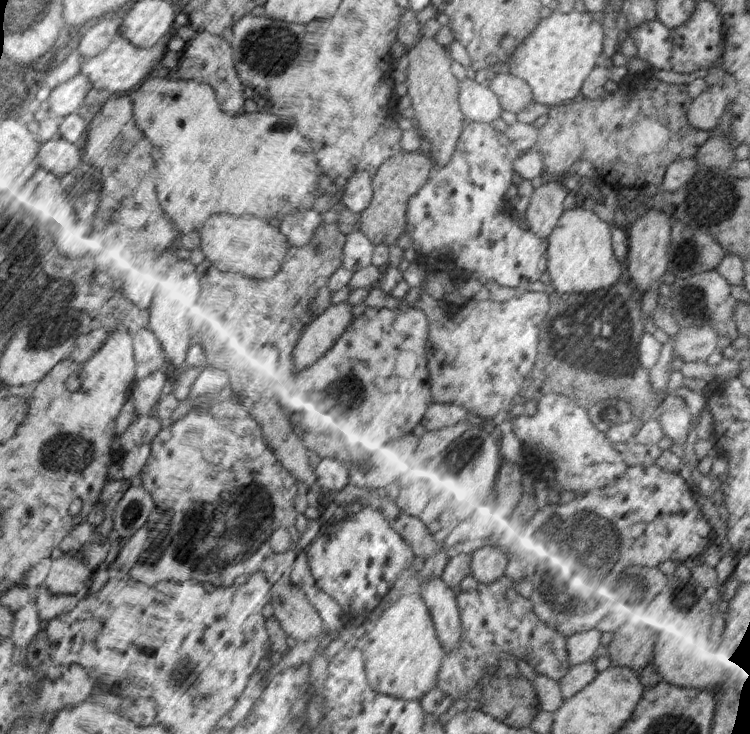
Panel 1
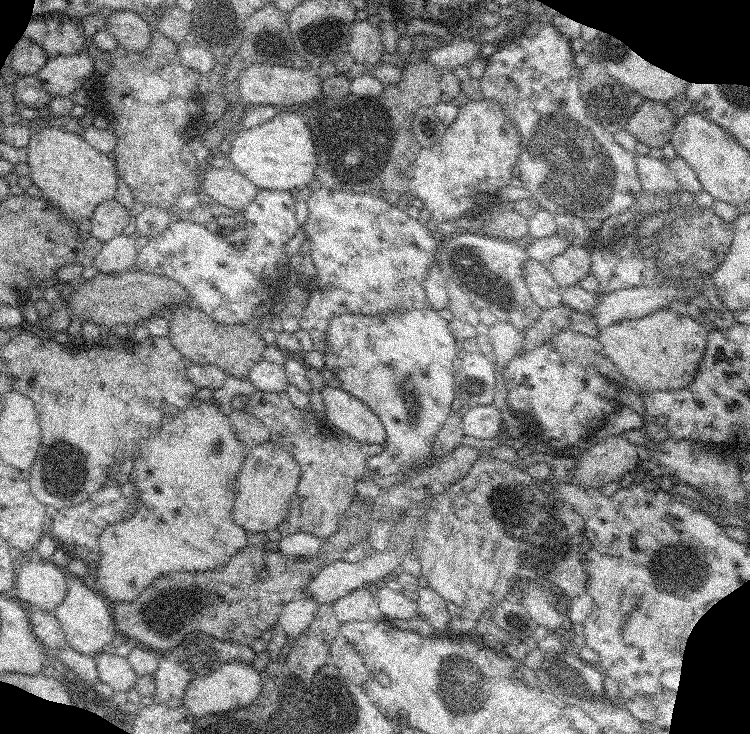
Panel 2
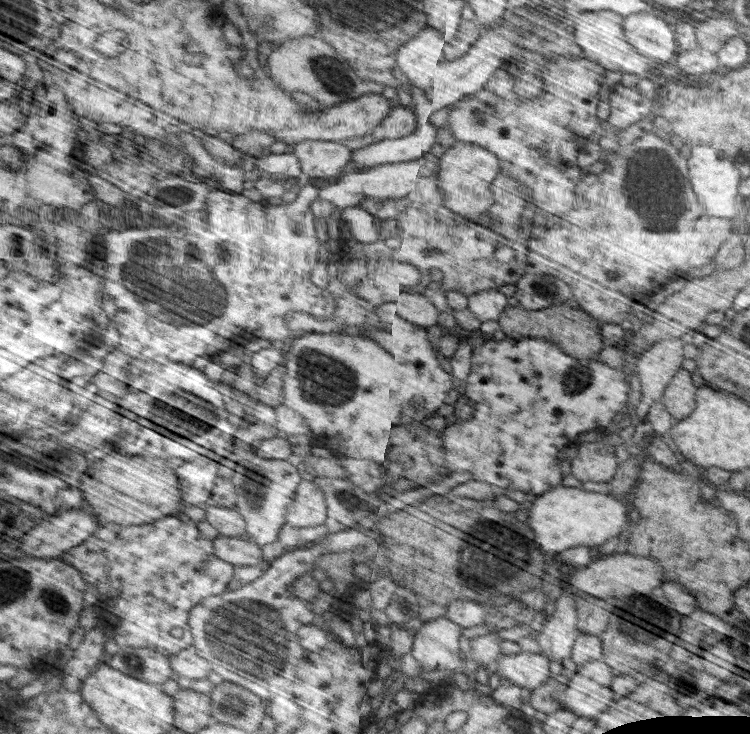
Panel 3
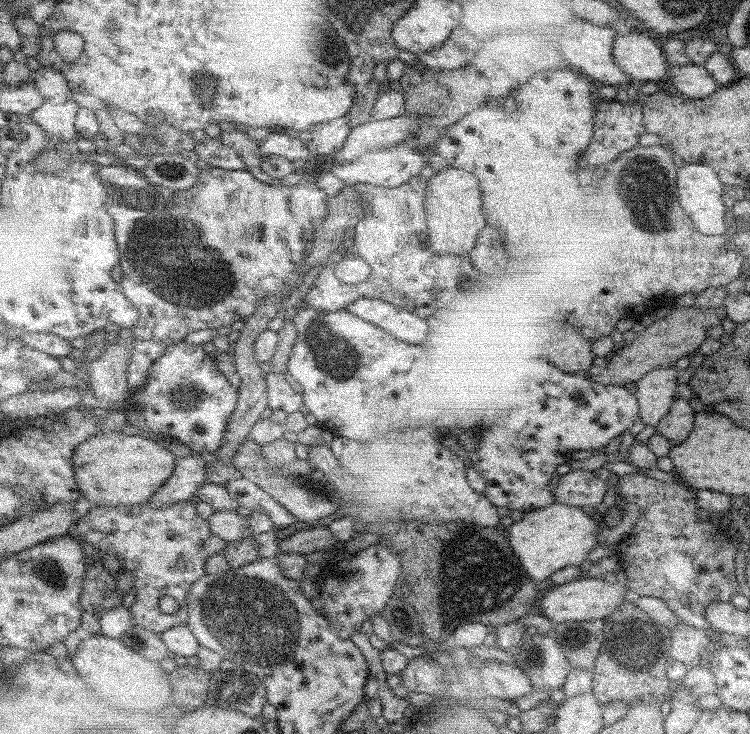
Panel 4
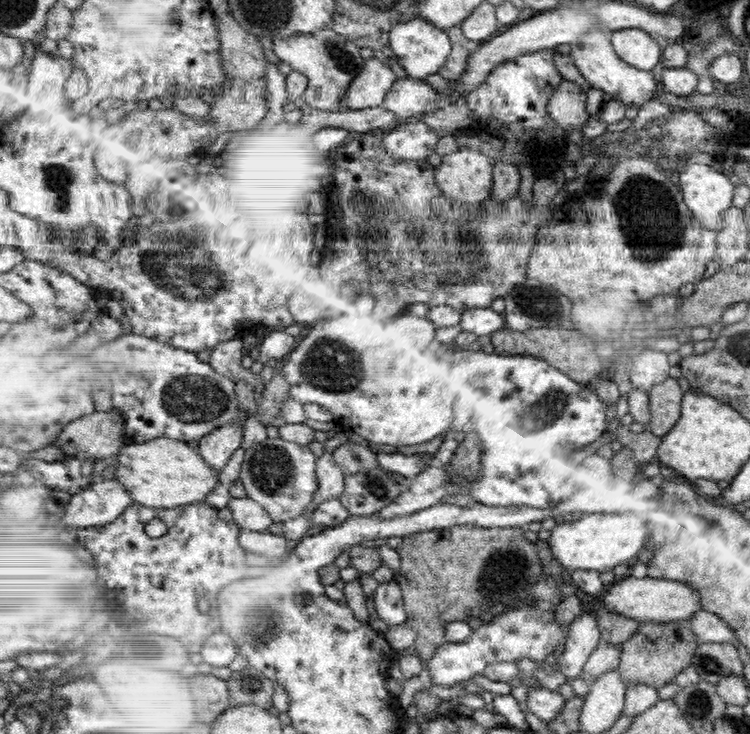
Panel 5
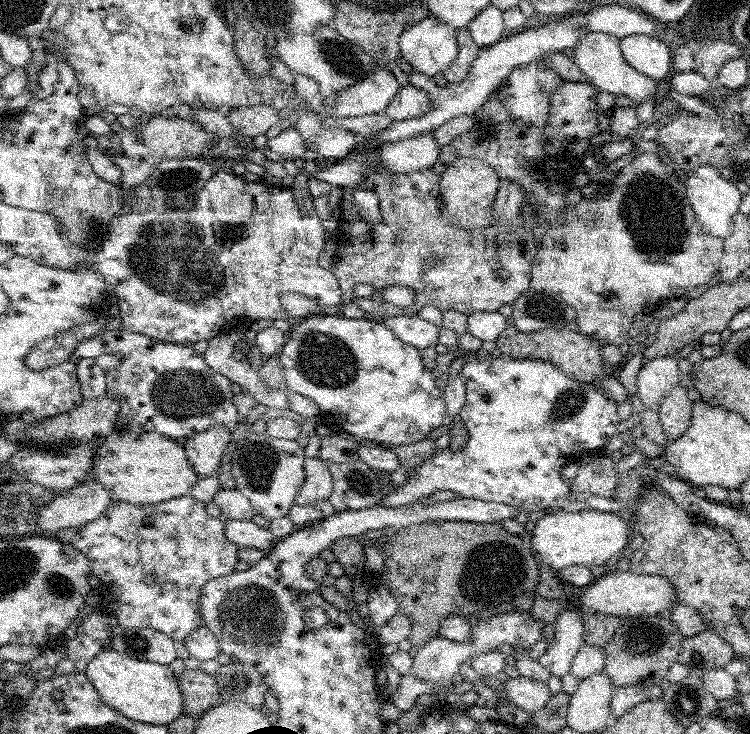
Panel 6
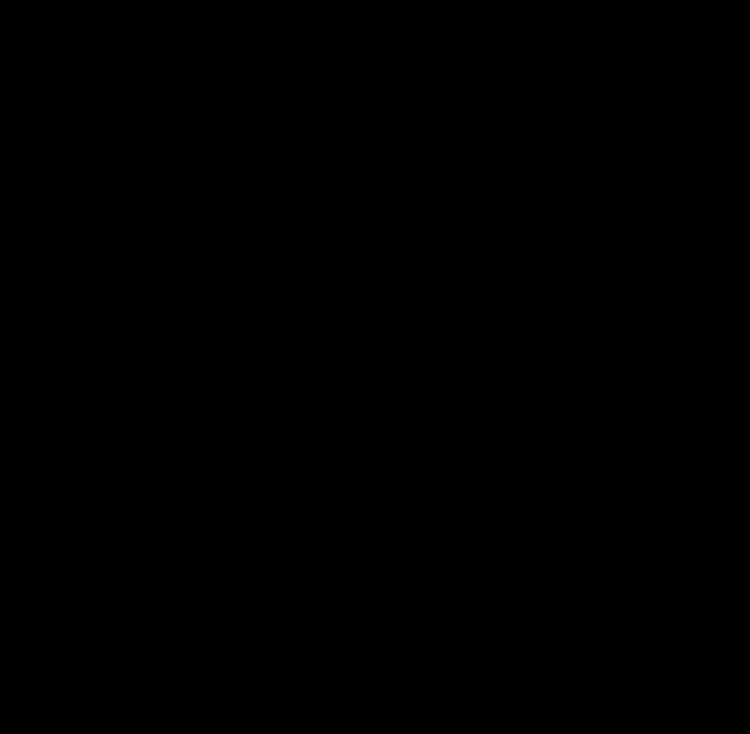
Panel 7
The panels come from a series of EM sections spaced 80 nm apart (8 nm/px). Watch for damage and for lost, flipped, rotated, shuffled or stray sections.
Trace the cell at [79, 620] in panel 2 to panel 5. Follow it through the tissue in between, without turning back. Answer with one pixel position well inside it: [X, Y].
[594, 55]

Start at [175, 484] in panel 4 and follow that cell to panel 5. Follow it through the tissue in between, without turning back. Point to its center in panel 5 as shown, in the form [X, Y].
[219, 447]

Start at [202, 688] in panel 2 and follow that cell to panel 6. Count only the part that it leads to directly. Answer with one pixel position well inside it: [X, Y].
[432, 46]

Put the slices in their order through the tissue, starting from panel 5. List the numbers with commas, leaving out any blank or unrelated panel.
5, 6, 3, 4, 1, 2

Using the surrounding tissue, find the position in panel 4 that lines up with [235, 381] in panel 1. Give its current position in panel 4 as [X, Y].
[321, 227]

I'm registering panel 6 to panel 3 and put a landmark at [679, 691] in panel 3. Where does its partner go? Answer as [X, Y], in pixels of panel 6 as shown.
[676, 711]

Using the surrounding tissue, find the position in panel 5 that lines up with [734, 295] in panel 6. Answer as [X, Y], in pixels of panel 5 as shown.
[725, 290]

